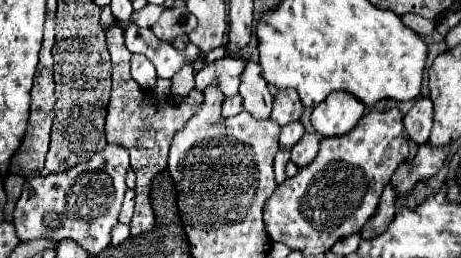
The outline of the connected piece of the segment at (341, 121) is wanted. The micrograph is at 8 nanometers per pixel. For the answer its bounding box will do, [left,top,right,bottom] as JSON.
[311,91,363,137]

